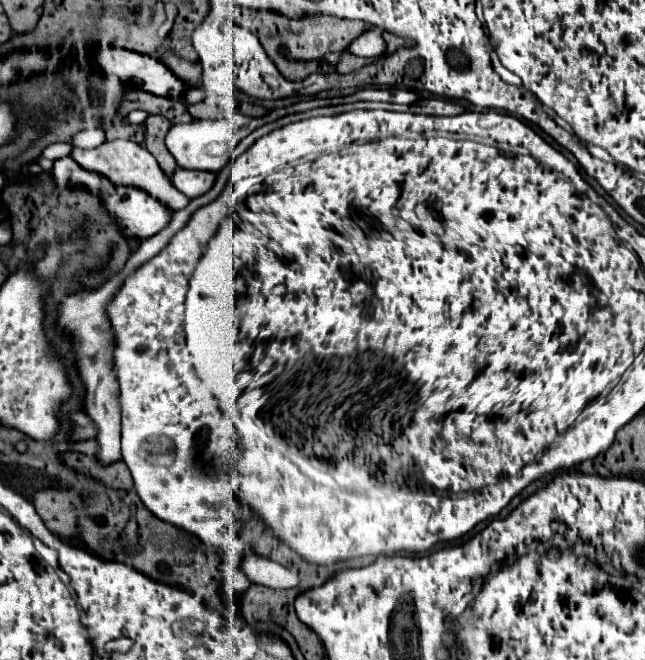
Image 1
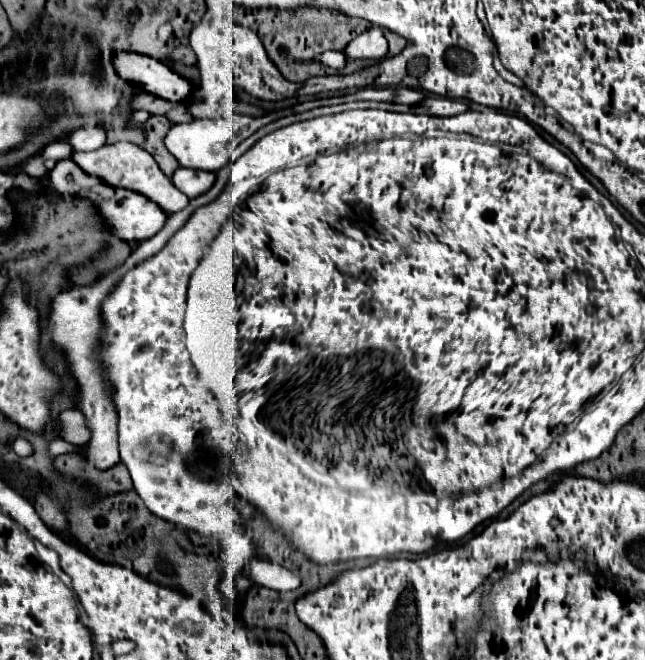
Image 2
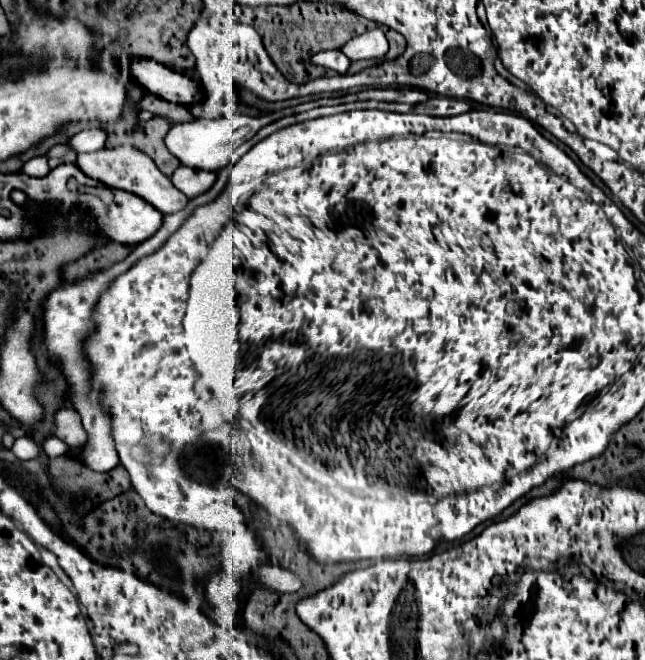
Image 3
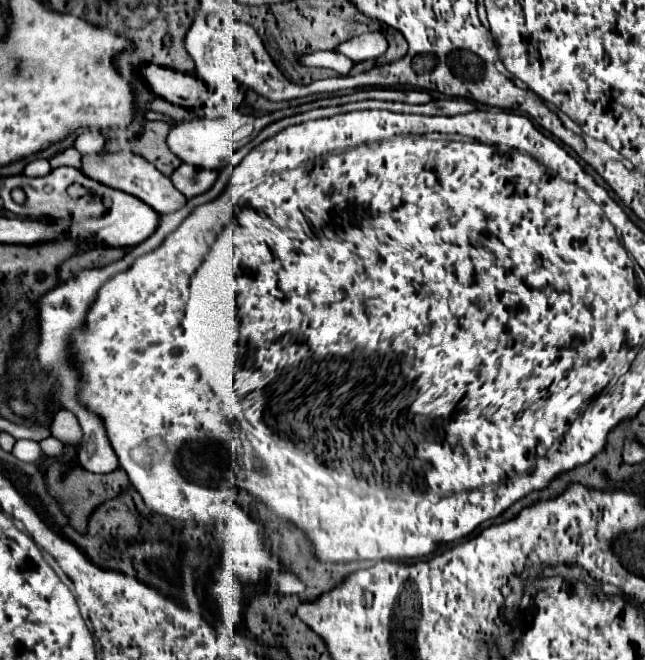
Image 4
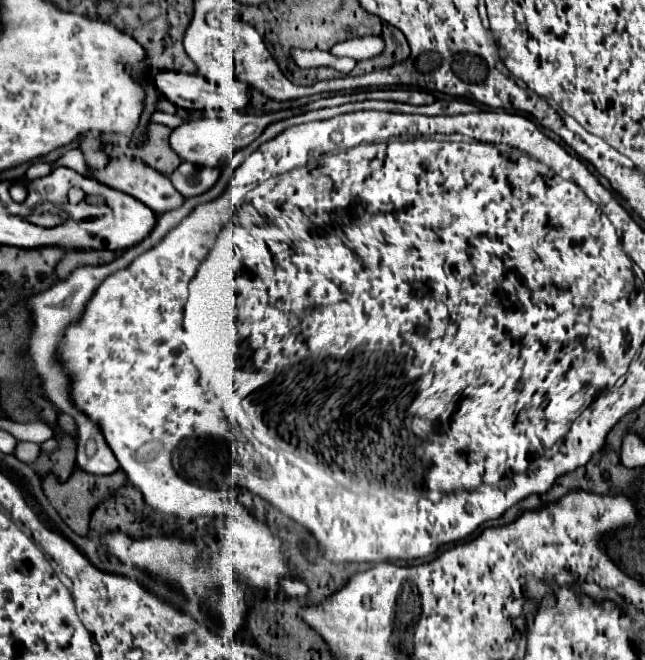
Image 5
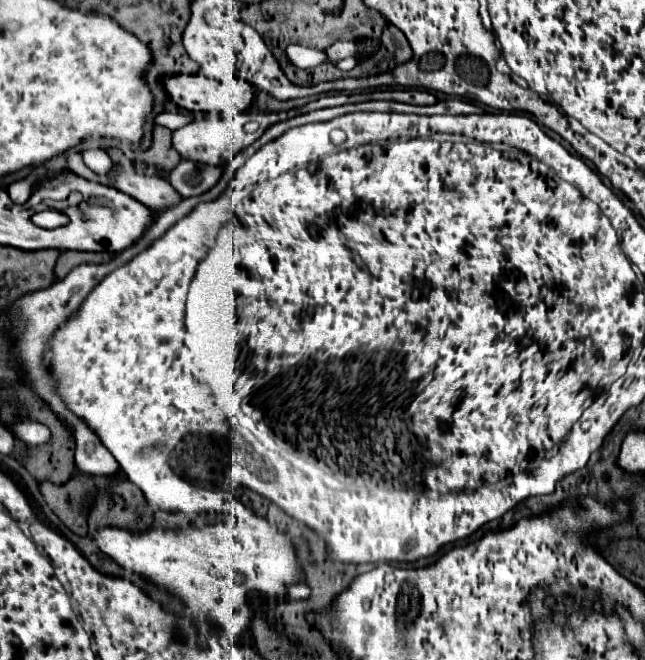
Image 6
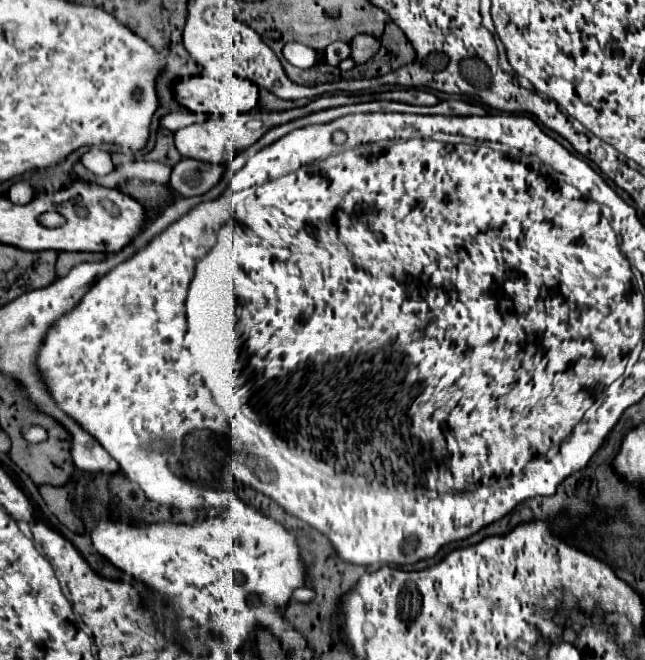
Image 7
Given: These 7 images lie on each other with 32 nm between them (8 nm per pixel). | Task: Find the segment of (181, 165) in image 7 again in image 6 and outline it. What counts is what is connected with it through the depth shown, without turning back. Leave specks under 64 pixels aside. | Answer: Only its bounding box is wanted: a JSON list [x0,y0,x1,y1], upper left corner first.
[168,160,222,198]

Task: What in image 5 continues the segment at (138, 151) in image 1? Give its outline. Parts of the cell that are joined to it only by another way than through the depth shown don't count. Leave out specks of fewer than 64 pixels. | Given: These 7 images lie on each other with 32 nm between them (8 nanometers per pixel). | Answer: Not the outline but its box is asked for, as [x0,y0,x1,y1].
[92,158,184,214]

